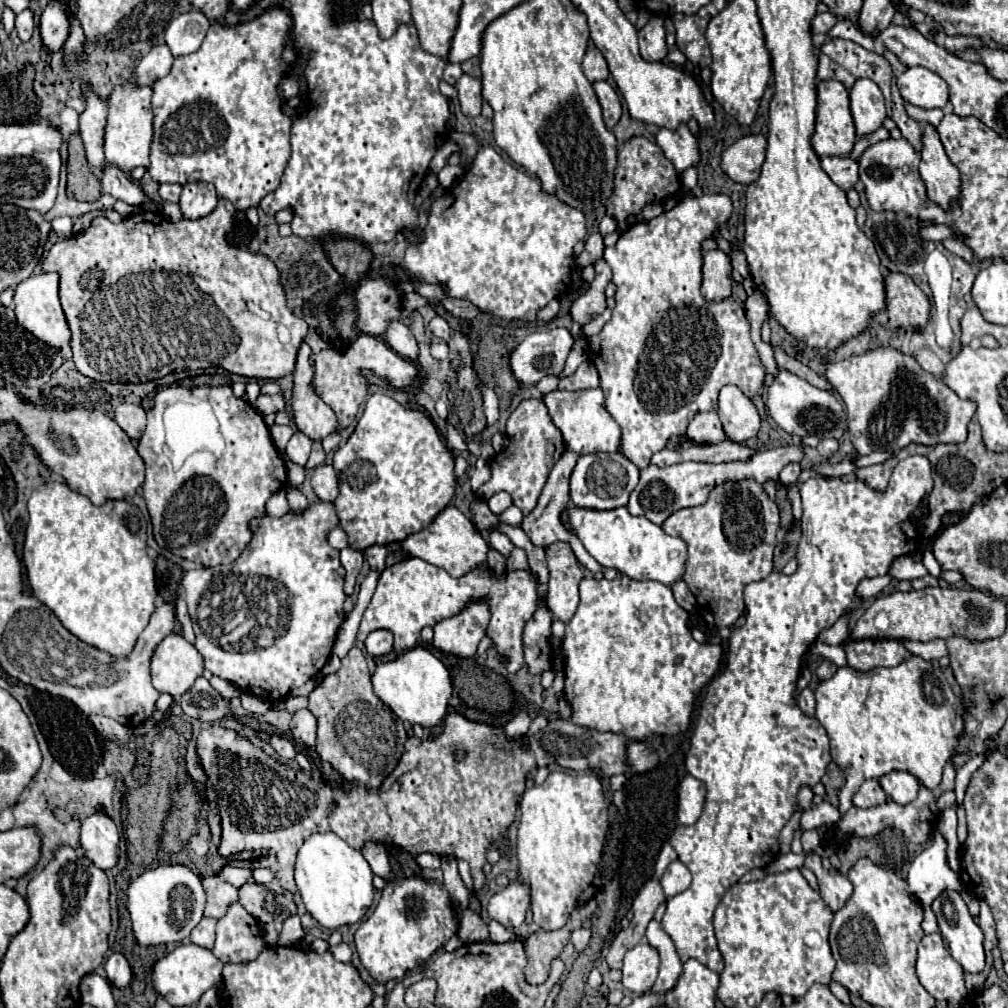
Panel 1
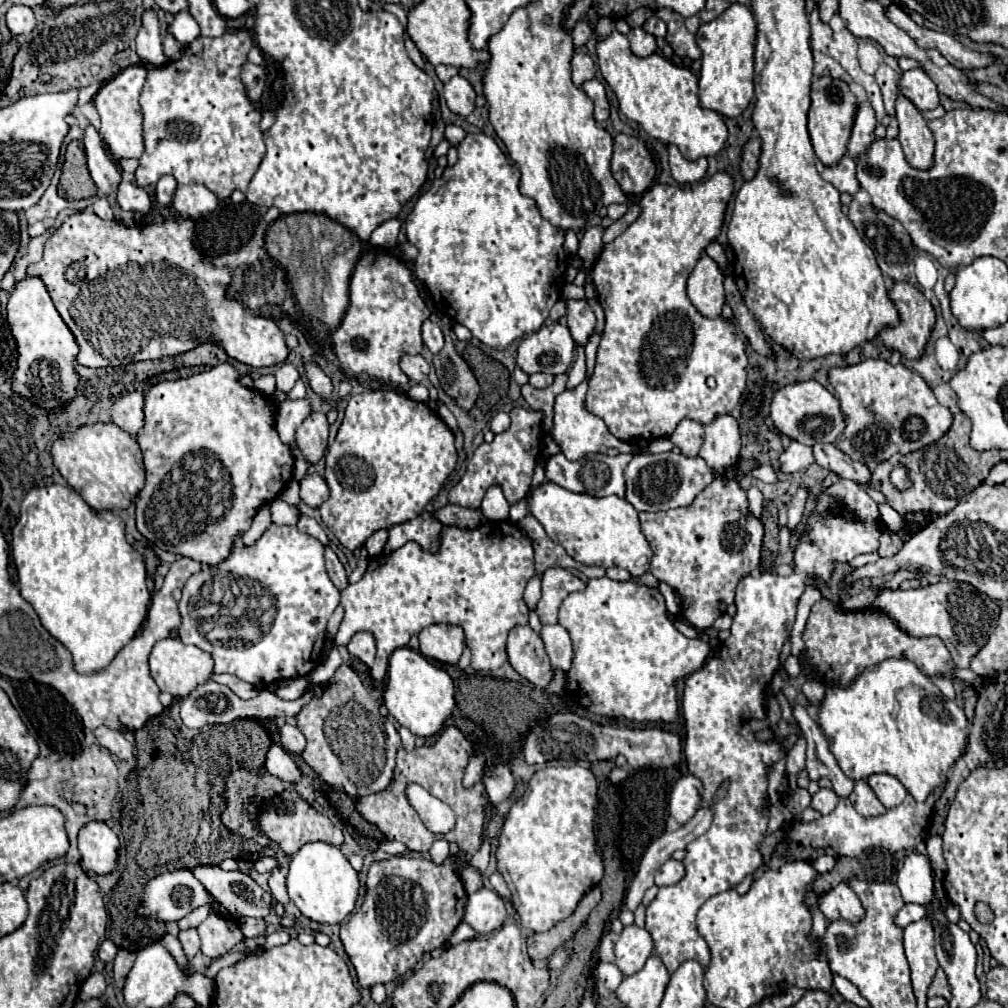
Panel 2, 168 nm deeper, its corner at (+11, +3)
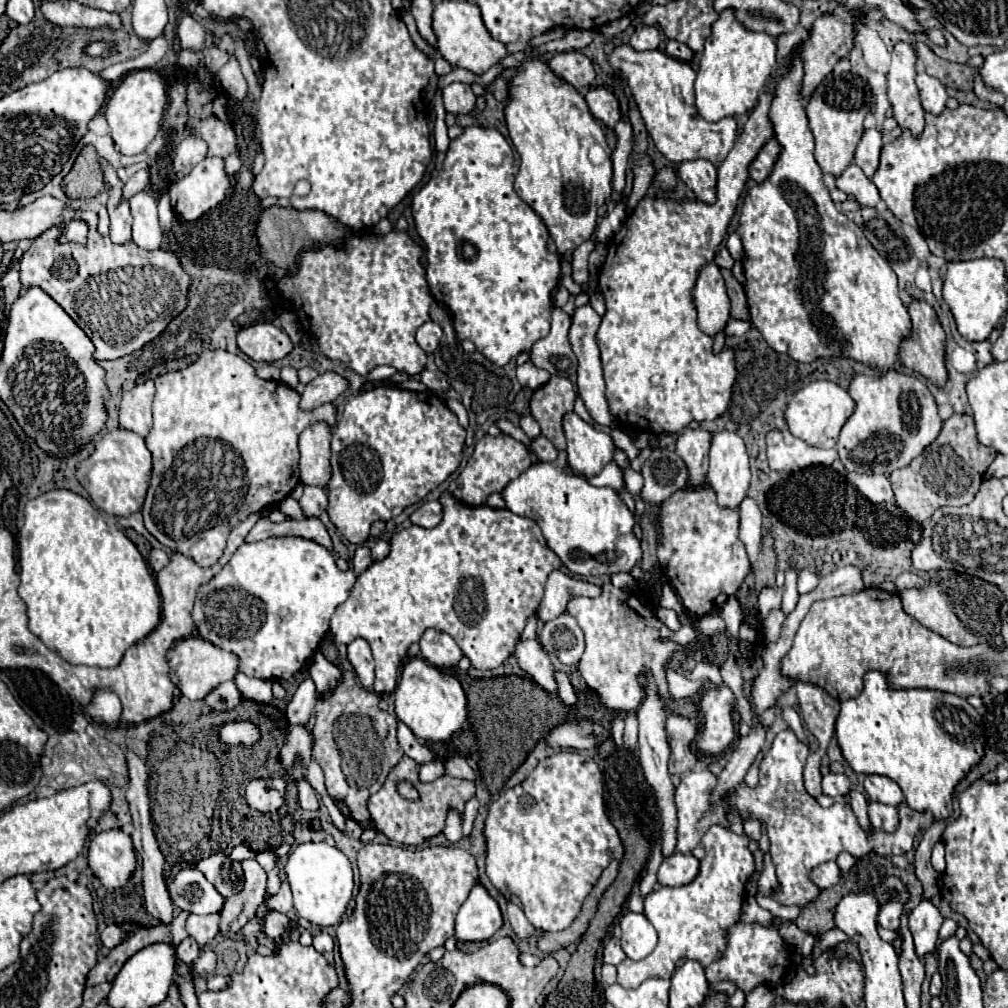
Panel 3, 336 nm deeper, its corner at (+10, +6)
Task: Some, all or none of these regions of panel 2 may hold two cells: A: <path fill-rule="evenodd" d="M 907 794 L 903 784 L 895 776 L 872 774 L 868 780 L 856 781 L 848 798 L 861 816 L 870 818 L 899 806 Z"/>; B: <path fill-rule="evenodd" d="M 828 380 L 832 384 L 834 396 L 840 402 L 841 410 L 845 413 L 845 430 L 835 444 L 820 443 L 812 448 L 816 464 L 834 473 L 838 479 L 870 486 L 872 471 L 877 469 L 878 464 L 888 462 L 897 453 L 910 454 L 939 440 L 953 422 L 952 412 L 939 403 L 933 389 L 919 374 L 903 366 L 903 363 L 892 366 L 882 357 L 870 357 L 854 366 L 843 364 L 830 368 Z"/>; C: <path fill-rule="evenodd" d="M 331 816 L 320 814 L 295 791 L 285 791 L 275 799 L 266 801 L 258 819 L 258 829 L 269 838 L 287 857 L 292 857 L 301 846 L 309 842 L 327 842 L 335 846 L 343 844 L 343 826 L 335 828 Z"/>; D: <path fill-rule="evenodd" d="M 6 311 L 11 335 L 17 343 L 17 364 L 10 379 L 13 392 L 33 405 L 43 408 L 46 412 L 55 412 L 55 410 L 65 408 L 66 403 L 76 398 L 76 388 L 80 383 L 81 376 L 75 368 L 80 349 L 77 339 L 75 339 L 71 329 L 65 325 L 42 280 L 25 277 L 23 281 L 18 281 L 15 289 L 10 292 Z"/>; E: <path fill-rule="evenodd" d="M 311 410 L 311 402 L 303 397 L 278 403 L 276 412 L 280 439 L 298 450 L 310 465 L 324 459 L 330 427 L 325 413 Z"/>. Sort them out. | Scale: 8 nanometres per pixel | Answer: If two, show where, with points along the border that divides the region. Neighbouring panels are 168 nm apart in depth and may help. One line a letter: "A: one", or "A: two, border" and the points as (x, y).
A: two, border (867, 780), (870, 789), (885, 809)
B: two, border (835, 444), (854, 461), (861, 461), (872, 470)
C: one
D: one
E: two, border (312, 411), (294, 432), (295, 447)

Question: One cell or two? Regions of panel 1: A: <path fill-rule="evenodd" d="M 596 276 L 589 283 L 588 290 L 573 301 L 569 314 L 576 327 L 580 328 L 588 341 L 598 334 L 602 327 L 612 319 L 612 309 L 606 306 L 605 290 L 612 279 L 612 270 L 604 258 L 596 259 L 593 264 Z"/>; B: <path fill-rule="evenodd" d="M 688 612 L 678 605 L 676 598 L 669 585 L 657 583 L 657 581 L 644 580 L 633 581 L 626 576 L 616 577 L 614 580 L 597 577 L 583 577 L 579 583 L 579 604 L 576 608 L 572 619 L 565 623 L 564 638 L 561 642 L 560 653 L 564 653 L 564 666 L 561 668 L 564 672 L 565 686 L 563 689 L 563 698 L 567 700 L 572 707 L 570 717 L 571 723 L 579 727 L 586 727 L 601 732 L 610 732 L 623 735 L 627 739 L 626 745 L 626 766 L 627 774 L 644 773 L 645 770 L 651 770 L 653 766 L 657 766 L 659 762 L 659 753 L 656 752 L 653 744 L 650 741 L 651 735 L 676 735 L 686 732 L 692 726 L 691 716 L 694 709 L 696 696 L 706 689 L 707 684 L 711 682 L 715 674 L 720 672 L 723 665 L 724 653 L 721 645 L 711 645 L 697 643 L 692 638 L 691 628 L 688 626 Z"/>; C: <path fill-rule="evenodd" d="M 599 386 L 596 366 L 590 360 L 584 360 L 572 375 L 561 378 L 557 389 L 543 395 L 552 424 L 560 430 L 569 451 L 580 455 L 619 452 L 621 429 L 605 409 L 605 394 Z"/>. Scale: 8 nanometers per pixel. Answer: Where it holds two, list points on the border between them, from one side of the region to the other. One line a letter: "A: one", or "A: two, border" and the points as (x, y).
A: two, border (606, 307), (597, 316), (579, 327)
B: one
C: two, border (598, 386), (581, 389), (558, 388)

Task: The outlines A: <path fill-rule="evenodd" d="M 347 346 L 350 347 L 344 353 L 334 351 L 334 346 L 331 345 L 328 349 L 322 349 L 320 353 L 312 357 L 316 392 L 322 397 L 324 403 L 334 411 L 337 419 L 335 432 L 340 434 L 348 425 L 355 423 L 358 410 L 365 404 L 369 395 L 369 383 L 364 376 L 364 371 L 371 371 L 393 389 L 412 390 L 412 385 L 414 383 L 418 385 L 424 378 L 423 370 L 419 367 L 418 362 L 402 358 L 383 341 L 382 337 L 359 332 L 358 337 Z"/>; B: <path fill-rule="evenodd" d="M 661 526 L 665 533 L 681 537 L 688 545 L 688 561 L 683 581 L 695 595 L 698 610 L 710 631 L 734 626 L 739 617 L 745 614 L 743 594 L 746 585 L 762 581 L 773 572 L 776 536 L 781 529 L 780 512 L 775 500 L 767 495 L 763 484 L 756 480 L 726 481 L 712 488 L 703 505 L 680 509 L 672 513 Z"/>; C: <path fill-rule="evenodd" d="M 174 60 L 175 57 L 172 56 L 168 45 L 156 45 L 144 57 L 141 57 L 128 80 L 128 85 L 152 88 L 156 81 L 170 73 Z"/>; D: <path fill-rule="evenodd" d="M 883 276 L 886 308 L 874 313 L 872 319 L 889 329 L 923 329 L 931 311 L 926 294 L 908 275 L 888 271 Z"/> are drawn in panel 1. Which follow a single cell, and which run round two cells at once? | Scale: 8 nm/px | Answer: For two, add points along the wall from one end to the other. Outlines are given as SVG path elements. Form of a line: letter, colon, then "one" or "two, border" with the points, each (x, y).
A: one
B: one
C: one
D: one

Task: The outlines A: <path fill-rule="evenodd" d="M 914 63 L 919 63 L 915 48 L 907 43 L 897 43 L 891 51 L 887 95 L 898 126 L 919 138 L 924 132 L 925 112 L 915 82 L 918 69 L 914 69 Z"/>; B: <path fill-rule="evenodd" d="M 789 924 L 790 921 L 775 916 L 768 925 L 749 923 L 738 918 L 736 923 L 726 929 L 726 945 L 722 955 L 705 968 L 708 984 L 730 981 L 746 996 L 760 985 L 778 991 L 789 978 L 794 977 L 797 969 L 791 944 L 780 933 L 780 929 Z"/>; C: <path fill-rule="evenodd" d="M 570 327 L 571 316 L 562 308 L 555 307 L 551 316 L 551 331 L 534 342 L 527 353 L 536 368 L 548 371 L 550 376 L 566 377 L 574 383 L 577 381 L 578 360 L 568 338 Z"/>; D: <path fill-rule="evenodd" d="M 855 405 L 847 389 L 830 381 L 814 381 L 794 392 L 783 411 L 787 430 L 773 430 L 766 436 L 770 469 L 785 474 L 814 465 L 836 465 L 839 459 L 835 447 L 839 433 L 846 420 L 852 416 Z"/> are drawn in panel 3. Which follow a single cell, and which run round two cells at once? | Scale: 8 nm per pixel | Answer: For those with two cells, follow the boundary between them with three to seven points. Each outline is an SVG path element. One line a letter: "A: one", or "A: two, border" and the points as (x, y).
A: one
B: one
C: one
D: two, border (787, 430), (814, 446), (834, 448)

